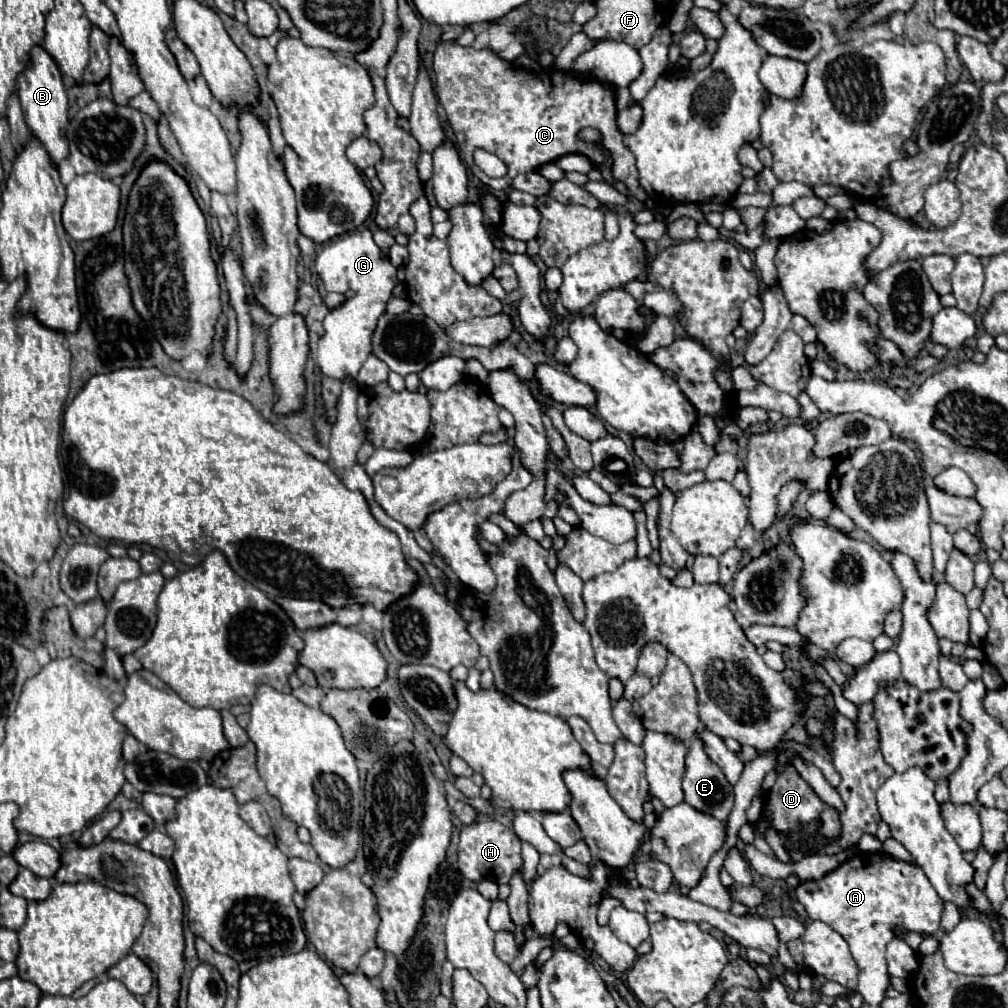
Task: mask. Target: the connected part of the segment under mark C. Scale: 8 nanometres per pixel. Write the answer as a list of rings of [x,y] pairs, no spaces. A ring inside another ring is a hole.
[[[444,41],[434,51],[436,95],[448,115],[448,123],[456,135],[458,147],[464,153],[464,161],[478,175],[482,183],[492,189],[508,189],[518,173],[530,173],[554,159],[580,153],[592,163],[606,161],[606,151],[614,161],[614,177],[628,187],[628,193],[638,201],[646,199],[646,191],[638,183],[634,155],[622,143],[622,133],[616,123],[616,99],[614,89],[606,83],[576,79],[572,73],[540,71],[530,73],[524,69],[512,69],[512,65],[496,57],[490,49],[476,51],[472,47],[460,47],[452,41]],[[586,127],[600,131],[598,143],[588,143],[578,137]],[[484,149],[494,153],[508,165],[508,175],[492,179],[474,167],[472,153]]]

